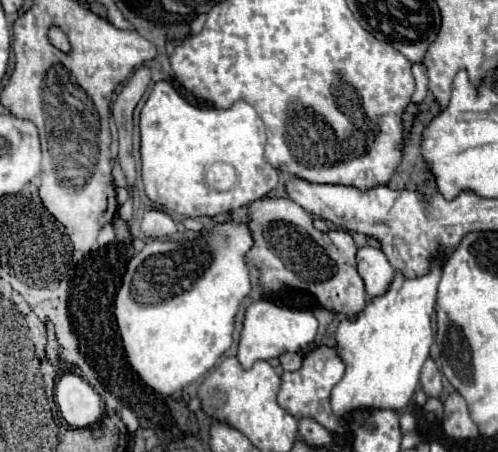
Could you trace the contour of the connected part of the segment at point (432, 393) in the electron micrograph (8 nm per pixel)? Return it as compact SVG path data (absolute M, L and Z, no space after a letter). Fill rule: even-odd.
M429 357L421 369L421 385L423 391L427 393L427 397L439 397L441 395L441 371L437 369L435 361Z

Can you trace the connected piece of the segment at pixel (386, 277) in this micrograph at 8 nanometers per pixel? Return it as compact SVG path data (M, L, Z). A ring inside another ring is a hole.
M359 247L357 251L357 271L365 281L365 291L369 299L385 295L389 283L395 277L393 267L389 265L385 253L377 247Z

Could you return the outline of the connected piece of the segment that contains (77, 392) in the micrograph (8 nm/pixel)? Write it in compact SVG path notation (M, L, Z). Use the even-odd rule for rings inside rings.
M65 371L59 375L59 383L55 385L55 399L63 419L75 429L91 427L101 419L103 401L95 389L75 371Z

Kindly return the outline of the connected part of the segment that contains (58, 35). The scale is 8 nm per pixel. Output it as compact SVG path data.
M51 27L49 29L49 39L51 39L51 43L57 47L57 49L61 49L61 51L69 51L69 41L67 41L67 37L65 37L65 33L59 29L59 27Z

